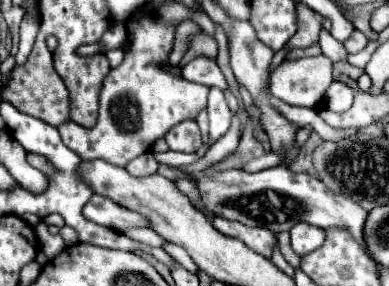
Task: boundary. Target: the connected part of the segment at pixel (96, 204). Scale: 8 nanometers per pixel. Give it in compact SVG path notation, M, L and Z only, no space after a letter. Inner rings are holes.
M92 195L90 201L84 205L82 213L88 221L94 221L98 225L104 225L104 227L110 227L116 231L122 231L126 227L136 227L136 225L140 225L140 227L148 225L148 221L138 217L138 213L124 209L124 207L116 205L112 199L102 197L102 195Z

